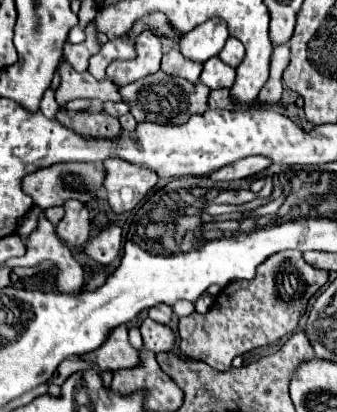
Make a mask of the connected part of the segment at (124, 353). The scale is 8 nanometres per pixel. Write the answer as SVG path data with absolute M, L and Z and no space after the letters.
M118 325L118 329L112 329L110 337L94 349L94 353L86 353L82 359L94 361L102 371L118 371L122 367L138 365L138 351L128 343L126 325Z

